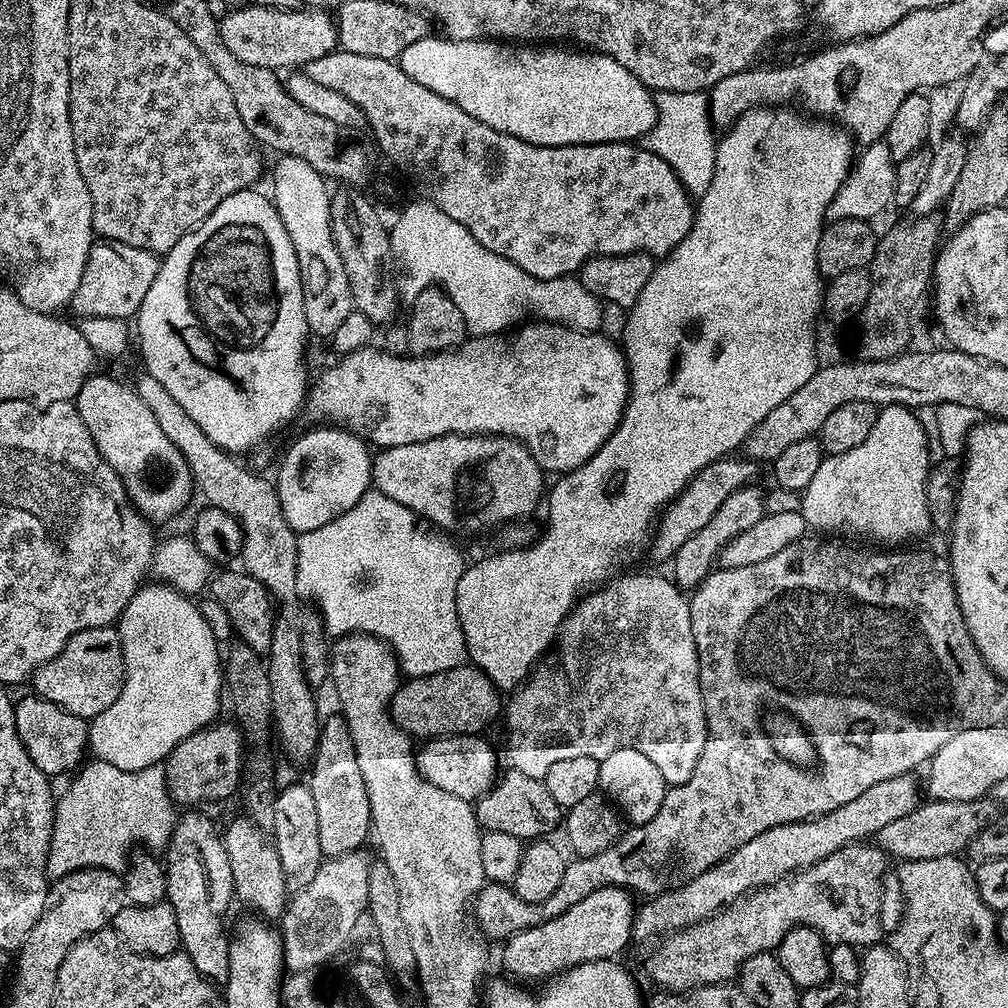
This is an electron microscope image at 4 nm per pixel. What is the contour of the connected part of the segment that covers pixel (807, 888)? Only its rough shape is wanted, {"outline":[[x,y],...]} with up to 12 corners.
{"outline":[[848,844],[665,935],[668,994],[727,984],[805,926],[879,945],[885,853]]}

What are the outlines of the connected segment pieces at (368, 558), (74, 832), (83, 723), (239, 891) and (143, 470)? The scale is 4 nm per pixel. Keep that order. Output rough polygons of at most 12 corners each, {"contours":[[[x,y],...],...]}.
{"contours":[[[369,490],[296,537],[327,635],[463,668],[466,559]],[[98,759],[56,800],[49,877],[120,872],[178,812],[160,764]],[[38,695],[15,701],[30,762],[49,778],[85,759],[89,721]],[[247,815],[223,825],[232,891],[279,917],[288,887],[276,846]],[[131,383],[74,401],[149,522],[187,506],[192,471]]]}

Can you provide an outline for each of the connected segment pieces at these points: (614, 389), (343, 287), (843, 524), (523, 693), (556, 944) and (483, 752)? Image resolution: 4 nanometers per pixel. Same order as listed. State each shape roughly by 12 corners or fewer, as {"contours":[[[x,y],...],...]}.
{"contours":[[[604,334],[341,355],[306,413],[377,449],[509,436],[573,472],[628,404]],[[280,156],[270,199],[294,242],[308,330],[354,310],[332,237],[330,188]],[[900,404],[825,455],[809,529],[903,545],[932,528],[927,434]],[[617,575],[511,693],[508,764],[706,746],[689,597]],[[594,890],[566,914],[508,937],[504,968],[544,982],[619,957],[637,909]],[[481,735],[419,745],[426,782],[475,802],[498,779]]]}

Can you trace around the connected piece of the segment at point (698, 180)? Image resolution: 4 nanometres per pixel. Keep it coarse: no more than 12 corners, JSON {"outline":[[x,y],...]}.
{"outline":[[657,92],[646,146],[689,196],[718,143],[704,92]]}

